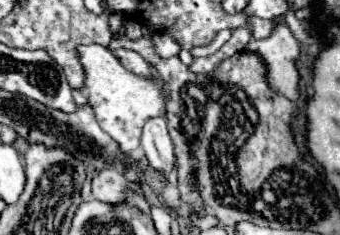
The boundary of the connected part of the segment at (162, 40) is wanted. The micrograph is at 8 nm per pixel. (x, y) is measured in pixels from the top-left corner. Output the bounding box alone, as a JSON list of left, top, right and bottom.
[155,33,181,57]

